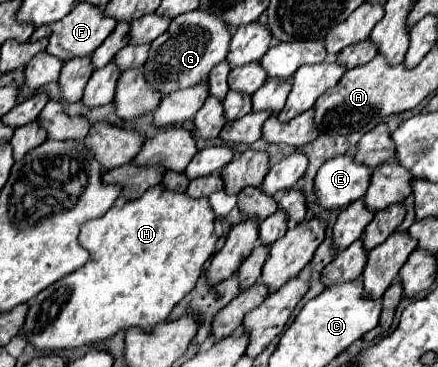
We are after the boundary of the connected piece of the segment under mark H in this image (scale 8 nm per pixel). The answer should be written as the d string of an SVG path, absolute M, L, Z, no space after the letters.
M161 185L151 187L143 197L127 201L121 207L111 207L103 217L85 223L79 233L79 243L91 253L89 261L77 269L77 273L63 277L57 285L49 285L45 293L33 297L23 325L25 341L39 351L57 351L109 339L127 327L139 327L143 333L149 333L157 323L165 321L171 309L195 287L203 263L215 253L217 239L213 235L213 223L215 215L209 199L193 199L187 193L173 193Z

